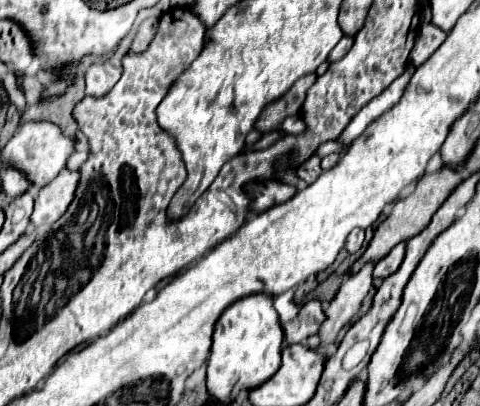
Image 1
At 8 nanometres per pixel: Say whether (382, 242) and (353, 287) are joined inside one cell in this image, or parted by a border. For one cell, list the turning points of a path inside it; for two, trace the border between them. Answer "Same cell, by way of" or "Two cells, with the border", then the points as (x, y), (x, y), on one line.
Two cells, with the border (350, 274), (355, 274), (355, 271), (358, 271), (359, 267), (363, 266), (363, 263), (368, 263), (370, 260), (375, 260)

